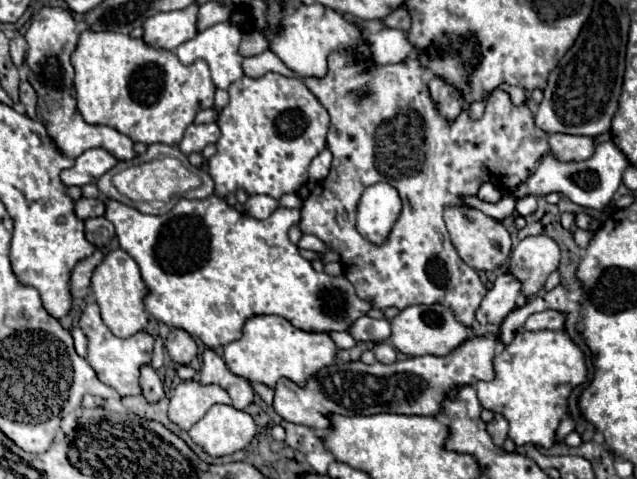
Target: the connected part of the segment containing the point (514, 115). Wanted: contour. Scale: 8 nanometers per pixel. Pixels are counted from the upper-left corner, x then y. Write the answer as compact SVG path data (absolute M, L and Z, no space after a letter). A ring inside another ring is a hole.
M334 52L328 60L328 74L324 78L306 78L304 84L320 100L320 104L330 114L328 148L332 152L330 176L318 182L320 190L308 194L300 212L302 218L298 228L302 234L312 234L320 238L326 248L340 254L340 264L344 276L354 284L358 296L368 300L372 308L408 308L414 304L444 304L448 306L456 320L464 326L474 326L474 312L486 294L474 268L464 264L456 248L450 244L446 224L442 220L444 206L462 204L458 196L474 196L484 182L492 182L500 190L514 190L522 180L526 180L540 164L540 158L550 150L548 134L536 128L534 116L526 104L514 106L510 96L502 90L492 92L486 102L486 112L480 120L470 120L464 110L452 124L438 116L430 92L422 82L422 66L418 60L406 58L404 62L378 66L374 62L356 64L348 52ZM374 182L386 182L394 186L402 196L402 216L398 218L390 238L382 244L370 244L356 230L356 206L362 192Z

